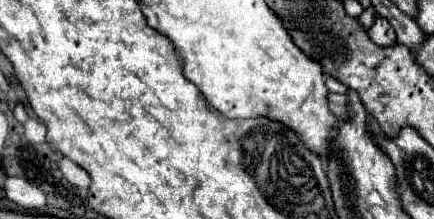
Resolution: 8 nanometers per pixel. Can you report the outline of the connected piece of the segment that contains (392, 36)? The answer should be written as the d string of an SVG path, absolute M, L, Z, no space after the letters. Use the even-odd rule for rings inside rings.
M382 16L374 18L372 28L368 30L368 36L378 44L378 46L392 46L396 42L396 32L390 26L390 22Z

